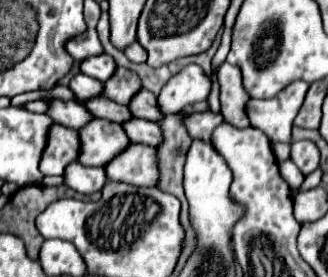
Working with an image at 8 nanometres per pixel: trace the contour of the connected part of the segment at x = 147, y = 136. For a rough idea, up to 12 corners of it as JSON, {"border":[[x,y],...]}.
{"border":[[150,120],[124,122],[128,138],[156,148],[162,128]]}

